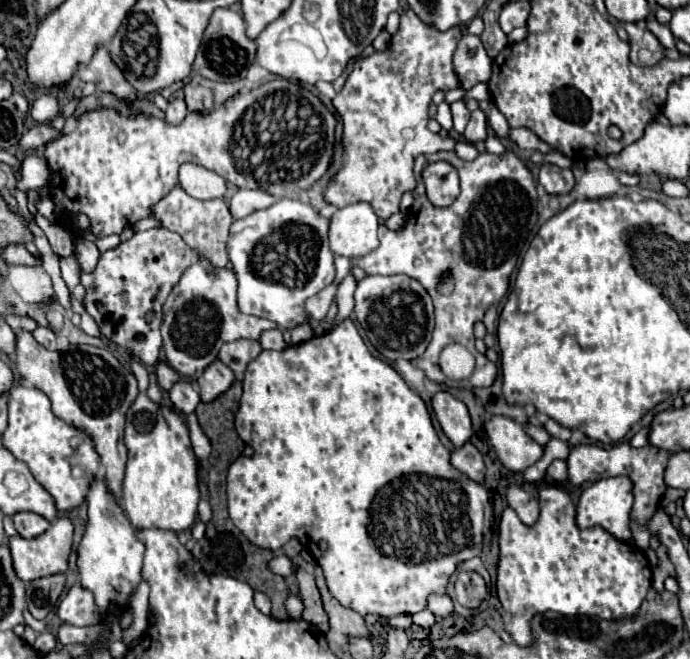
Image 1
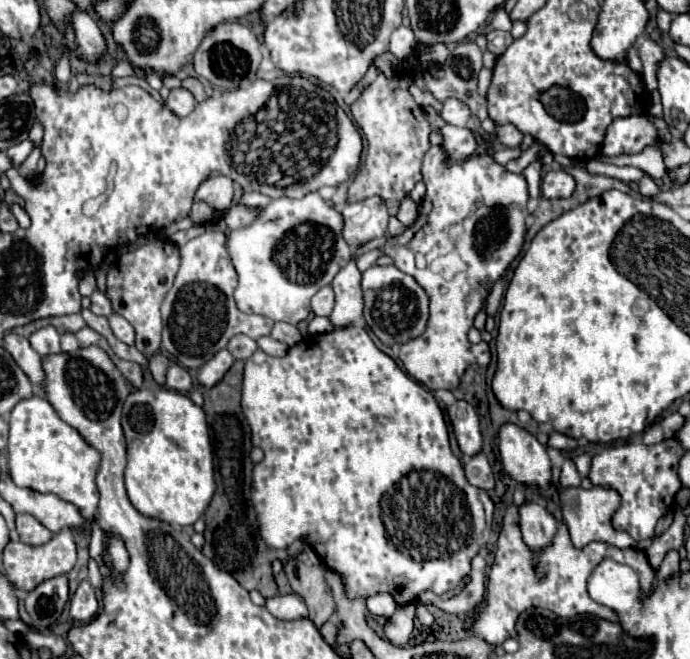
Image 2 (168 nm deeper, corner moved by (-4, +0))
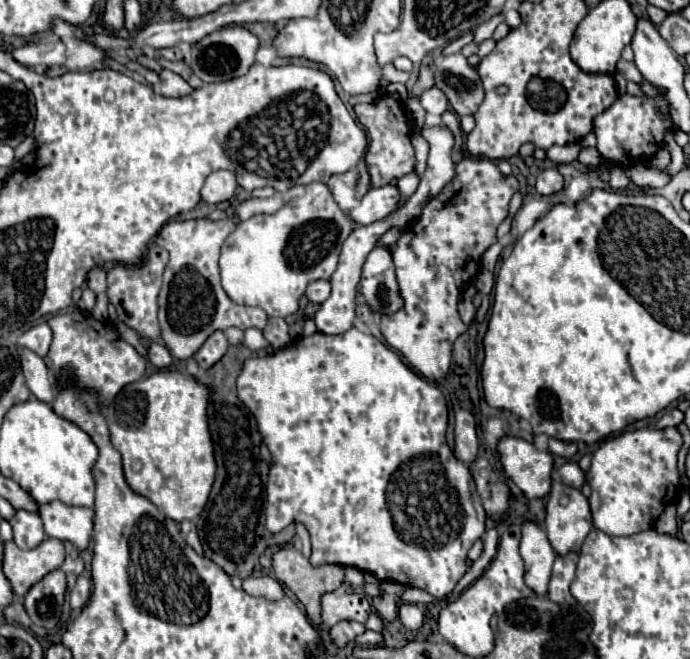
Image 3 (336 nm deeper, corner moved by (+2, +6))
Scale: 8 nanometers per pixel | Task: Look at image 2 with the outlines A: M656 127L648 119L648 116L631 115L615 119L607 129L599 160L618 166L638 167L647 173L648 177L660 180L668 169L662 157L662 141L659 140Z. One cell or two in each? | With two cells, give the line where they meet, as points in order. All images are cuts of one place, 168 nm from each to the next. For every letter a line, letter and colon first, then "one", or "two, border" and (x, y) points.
A: two, border (658, 140), (636, 153), (623, 153), (614, 157), (607, 157), (601, 154)

